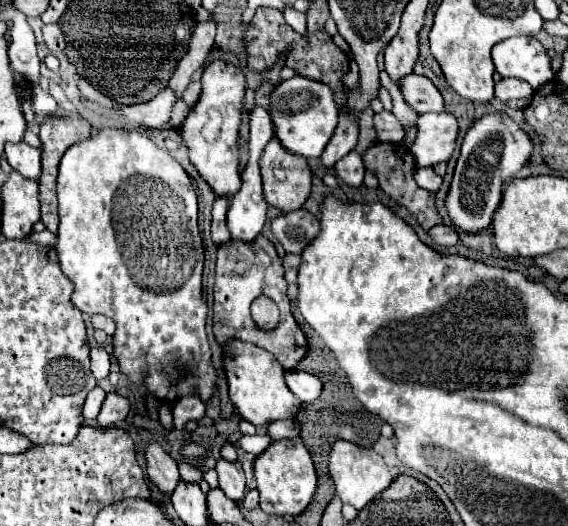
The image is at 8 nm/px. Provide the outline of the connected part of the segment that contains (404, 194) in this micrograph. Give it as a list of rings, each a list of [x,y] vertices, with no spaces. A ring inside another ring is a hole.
[[[376,144],[372,150],[368,150],[364,156],[364,166],[372,172],[376,172],[378,180],[380,180],[380,188],[394,198],[396,202],[400,202],[402,206],[406,206],[420,222],[420,226],[424,230],[430,230],[432,226],[442,224],[442,216],[436,210],[436,194],[418,188],[416,180],[414,180],[414,156],[410,154],[410,150],[404,144]],[[378,148],[378,150],[376,150]]]

